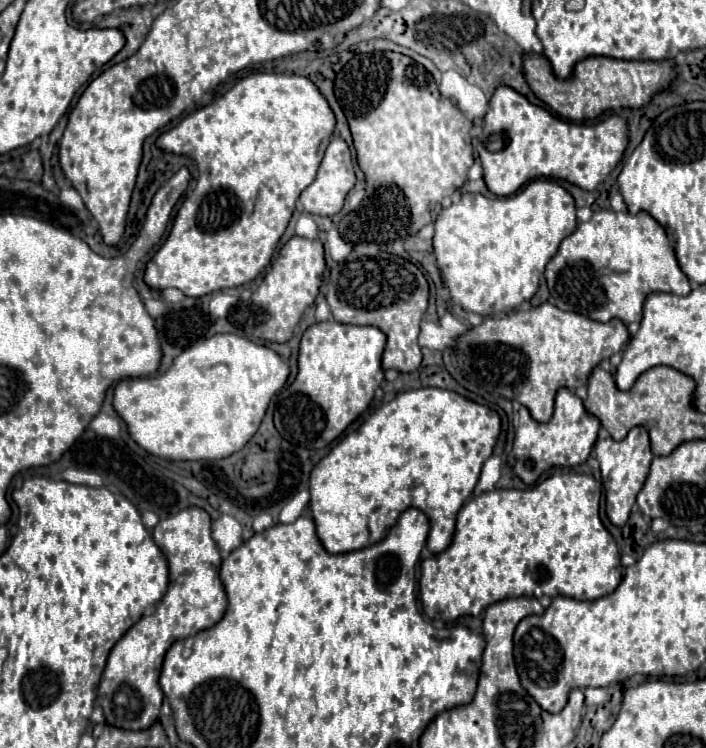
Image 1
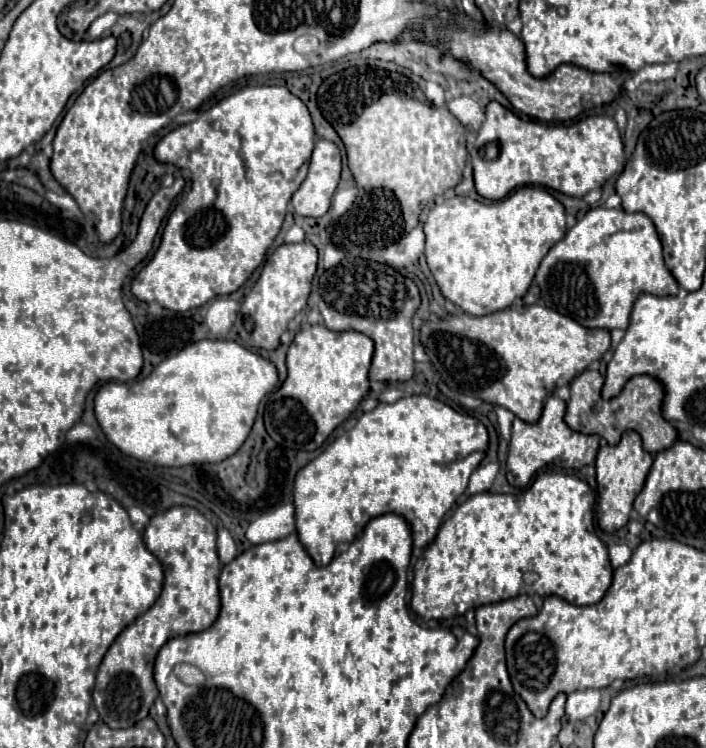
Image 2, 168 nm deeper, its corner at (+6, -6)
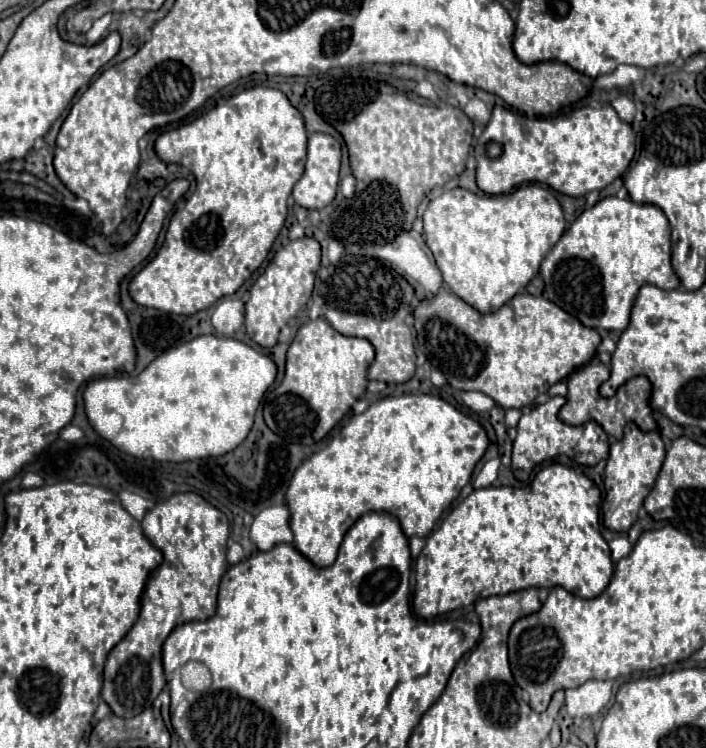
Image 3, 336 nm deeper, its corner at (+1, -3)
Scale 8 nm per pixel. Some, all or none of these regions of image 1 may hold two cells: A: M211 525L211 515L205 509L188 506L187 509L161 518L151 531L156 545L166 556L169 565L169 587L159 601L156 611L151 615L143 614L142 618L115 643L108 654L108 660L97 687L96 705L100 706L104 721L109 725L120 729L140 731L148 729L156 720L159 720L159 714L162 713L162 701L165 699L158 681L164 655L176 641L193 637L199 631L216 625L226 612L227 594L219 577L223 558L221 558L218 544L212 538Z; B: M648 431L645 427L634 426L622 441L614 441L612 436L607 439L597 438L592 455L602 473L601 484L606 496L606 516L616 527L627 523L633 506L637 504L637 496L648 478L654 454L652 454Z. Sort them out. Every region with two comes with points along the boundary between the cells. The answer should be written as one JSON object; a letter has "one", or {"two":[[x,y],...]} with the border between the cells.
{"A":"one","B":"one"}

